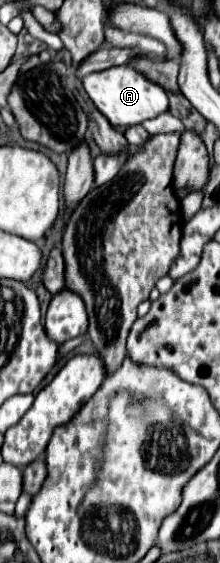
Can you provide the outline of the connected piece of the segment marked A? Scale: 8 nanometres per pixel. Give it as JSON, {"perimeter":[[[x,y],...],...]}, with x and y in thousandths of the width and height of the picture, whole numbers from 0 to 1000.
{"perimeter":[[[518,117],[500,124],[427,128],[373,142],[373,153],[418,185],[500,213],[527,227],[582,227],[673,210],[709,210],[764,195],[764,171],[727,149],[700,149],[600,117]]]}

